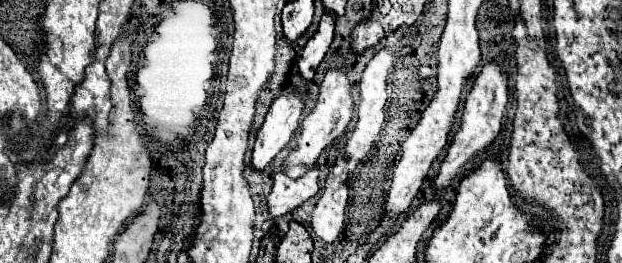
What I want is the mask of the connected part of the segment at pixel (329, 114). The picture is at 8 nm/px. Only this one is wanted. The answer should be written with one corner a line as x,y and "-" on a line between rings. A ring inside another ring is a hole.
342,69
326,71
314,111
302,121
302,131
300,131
300,139
296,141
296,149
292,149
290,155
284,159
284,169
290,177
294,179
302,177
304,169
318,161
318,155
322,153
322,149
344,133
344,129
348,127
352,119
352,109
354,109
354,101
352,101
352,85
350,85
348,73

